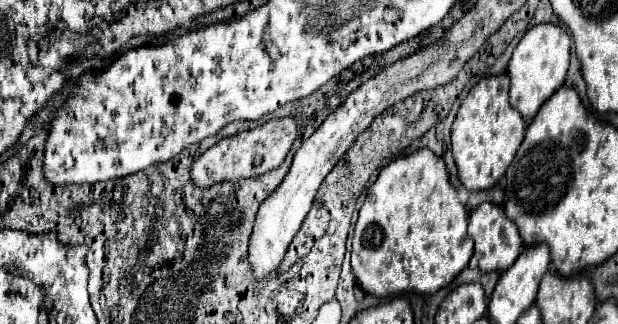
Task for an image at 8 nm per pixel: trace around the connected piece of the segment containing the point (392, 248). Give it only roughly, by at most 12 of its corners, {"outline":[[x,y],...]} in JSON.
{"outline":[[440,156],[382,168],[352,240],[356,282],[434,294],[474,254]]}

